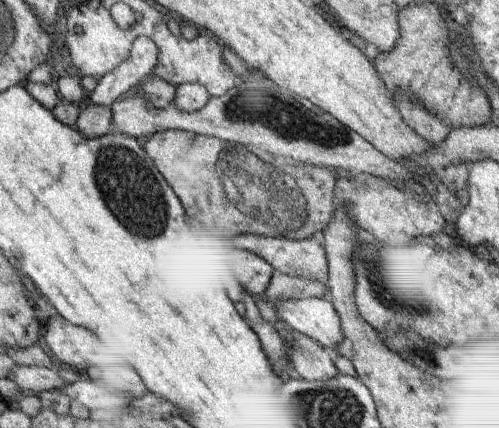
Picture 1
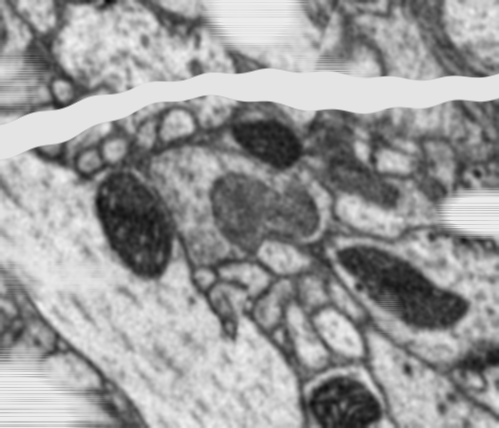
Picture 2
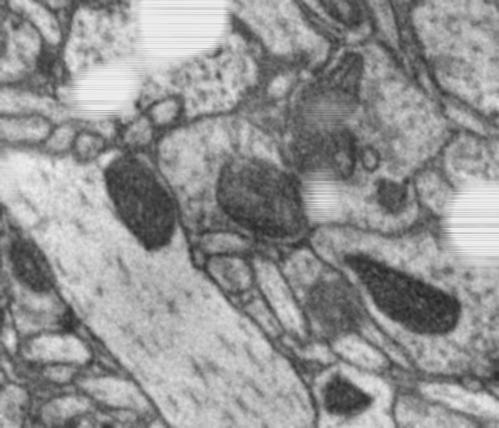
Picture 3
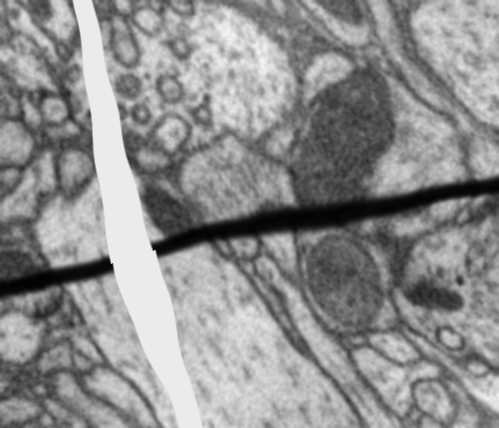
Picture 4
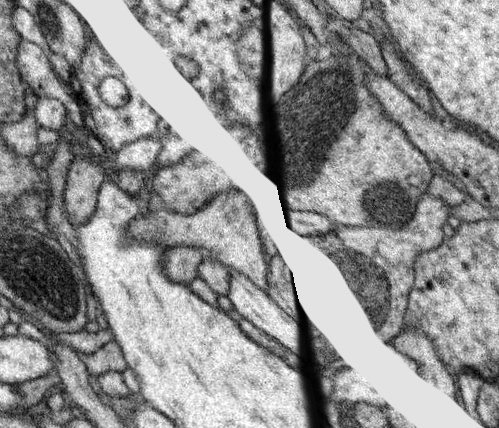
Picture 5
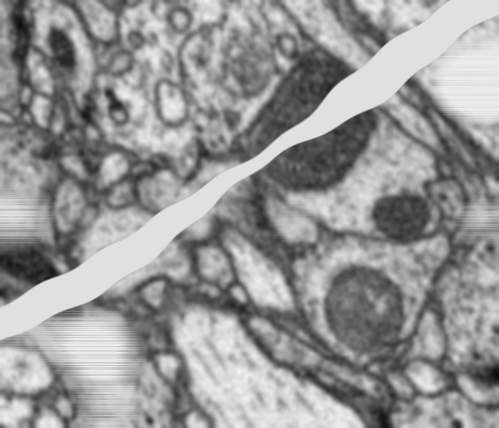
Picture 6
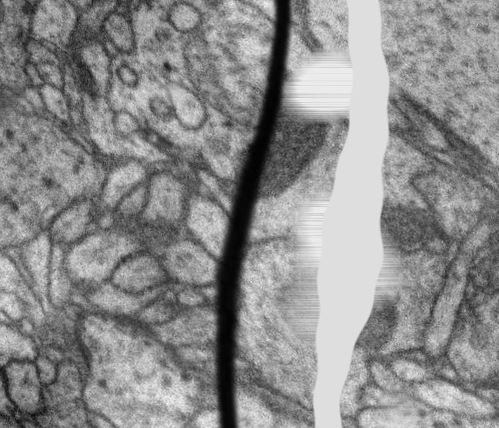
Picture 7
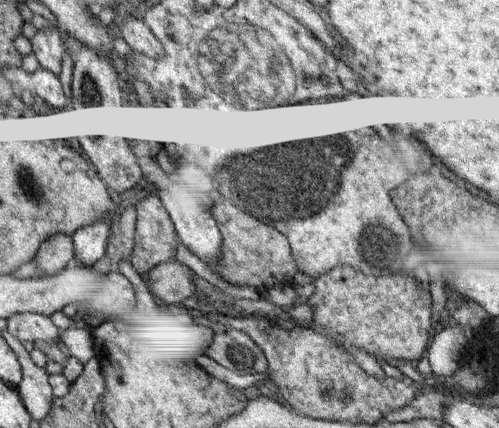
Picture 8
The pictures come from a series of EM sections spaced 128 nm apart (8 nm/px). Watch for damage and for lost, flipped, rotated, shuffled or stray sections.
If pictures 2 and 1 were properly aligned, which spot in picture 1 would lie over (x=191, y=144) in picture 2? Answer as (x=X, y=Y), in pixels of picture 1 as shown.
(x=194, y=122)

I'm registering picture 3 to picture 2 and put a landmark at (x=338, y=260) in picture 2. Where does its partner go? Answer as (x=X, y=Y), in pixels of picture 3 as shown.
(x=333, y=260)

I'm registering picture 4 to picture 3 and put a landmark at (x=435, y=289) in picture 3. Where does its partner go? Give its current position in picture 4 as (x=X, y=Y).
(x=441, y=277)

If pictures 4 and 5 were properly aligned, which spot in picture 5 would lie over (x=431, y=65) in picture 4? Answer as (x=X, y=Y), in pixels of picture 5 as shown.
(x=413, y=37)

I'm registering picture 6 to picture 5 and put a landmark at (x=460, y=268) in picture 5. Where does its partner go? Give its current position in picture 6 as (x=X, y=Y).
(x=468, y=273)

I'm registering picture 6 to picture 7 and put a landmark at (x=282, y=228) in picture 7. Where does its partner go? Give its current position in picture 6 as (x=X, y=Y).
(x=345, y=228)

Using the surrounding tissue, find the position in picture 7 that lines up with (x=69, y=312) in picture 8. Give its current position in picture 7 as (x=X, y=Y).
(x=62, y=296)

